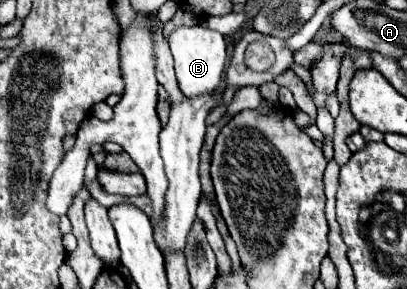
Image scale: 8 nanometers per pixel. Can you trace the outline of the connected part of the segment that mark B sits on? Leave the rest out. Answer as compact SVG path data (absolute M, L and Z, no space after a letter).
M191 25L191 27L175 27L169 35L169 47L175 59L175 73L181 91L187 97L197 95L211 95L219 87L225 71L227 61L227 45L221 33L211 31L203 25Z

